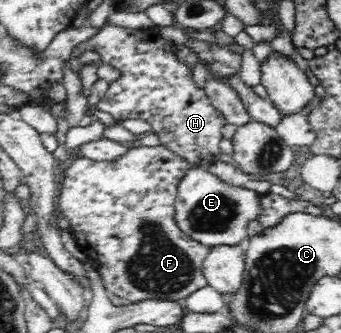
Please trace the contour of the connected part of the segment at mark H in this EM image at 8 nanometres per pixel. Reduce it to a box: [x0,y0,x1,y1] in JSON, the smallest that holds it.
[72,23,227,169]

